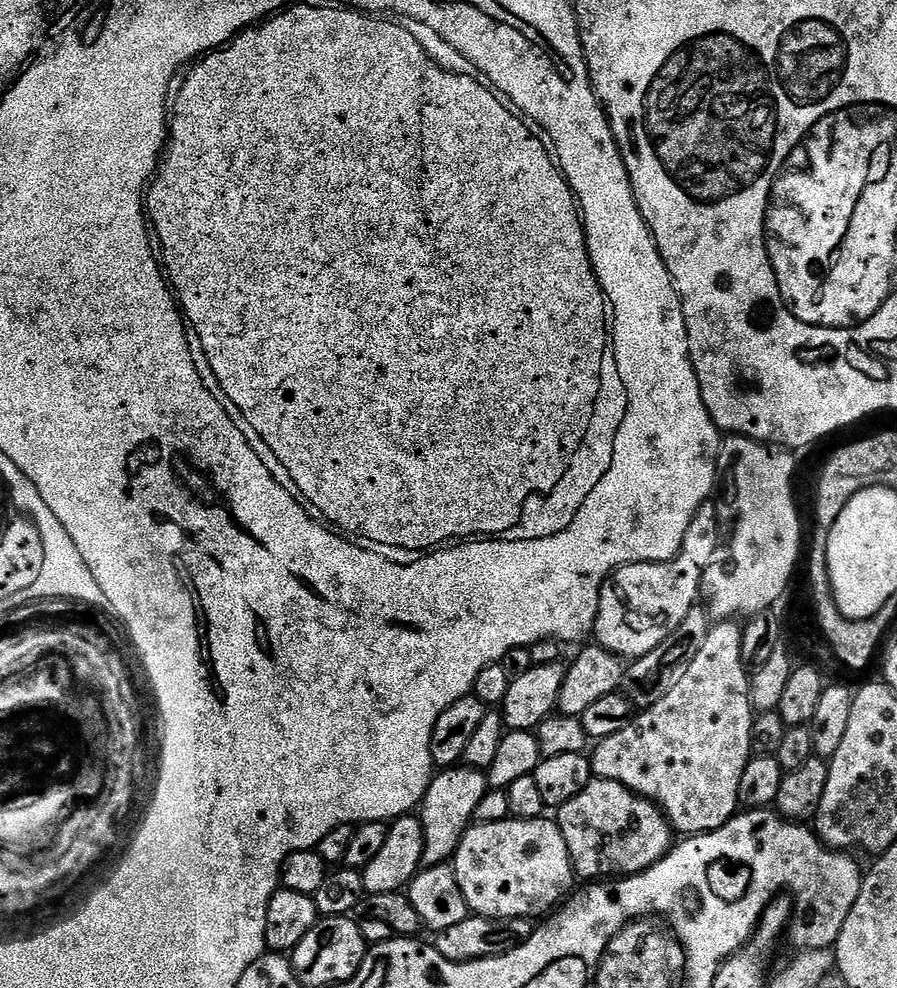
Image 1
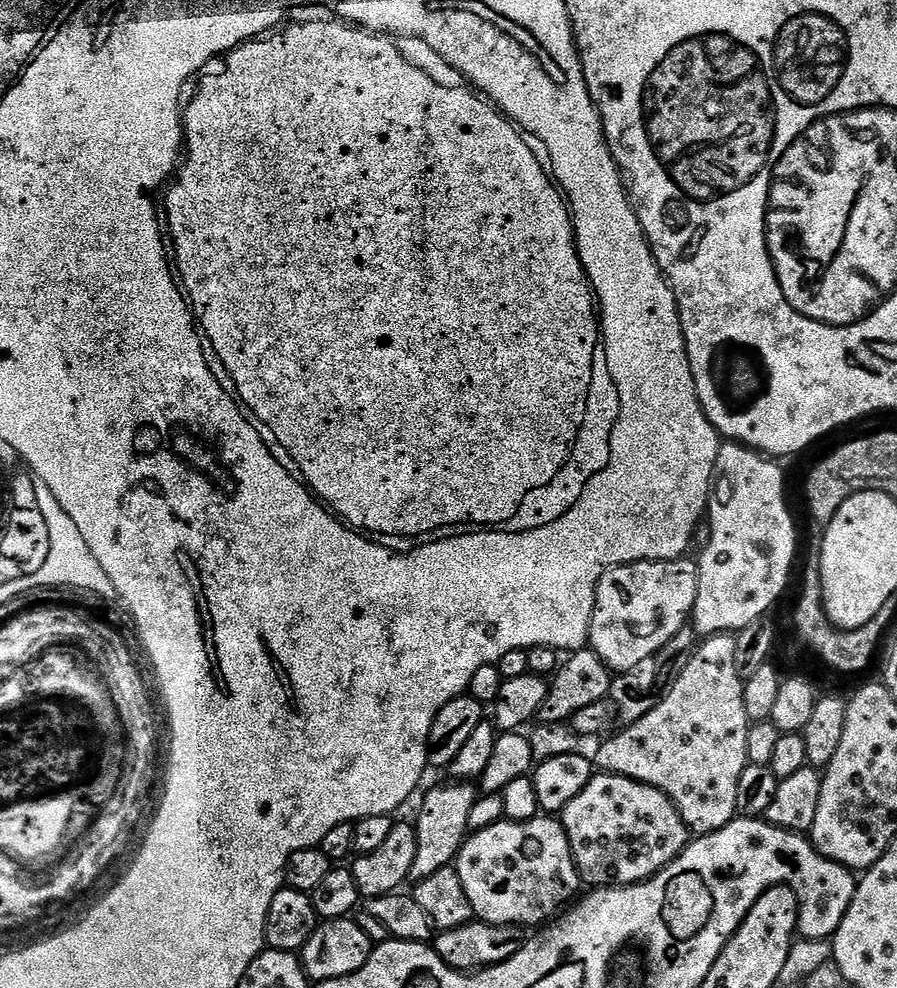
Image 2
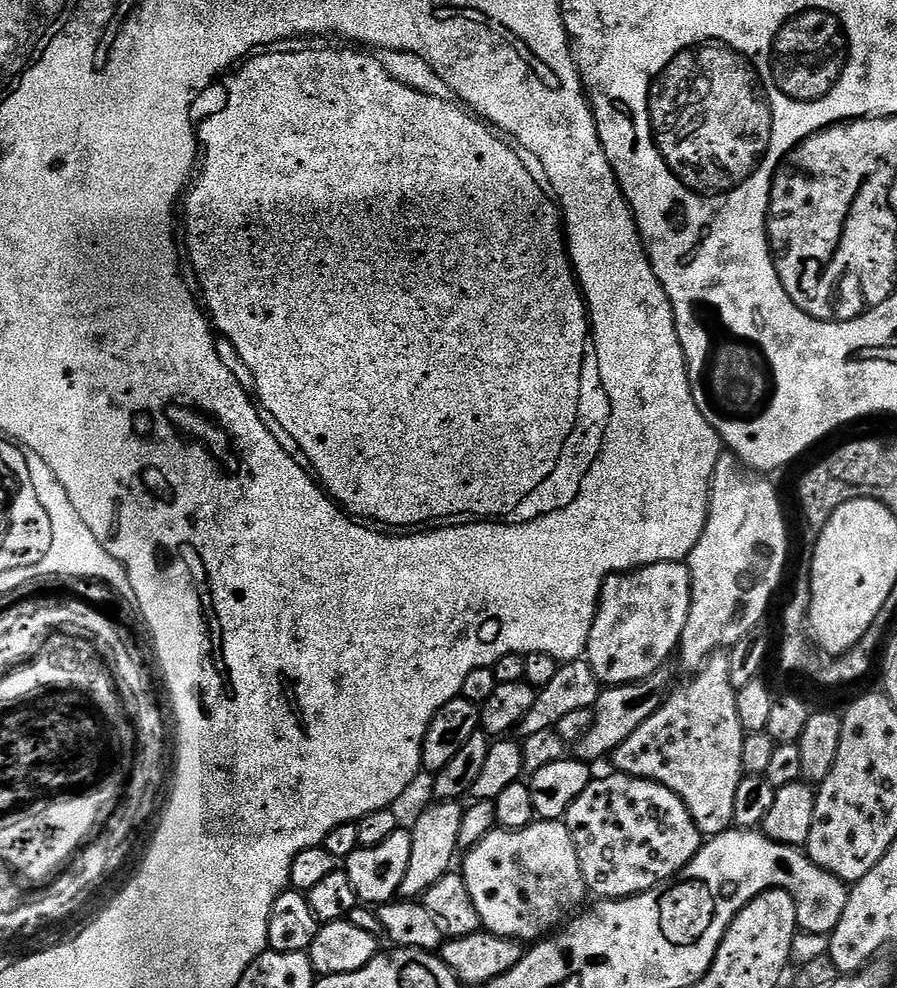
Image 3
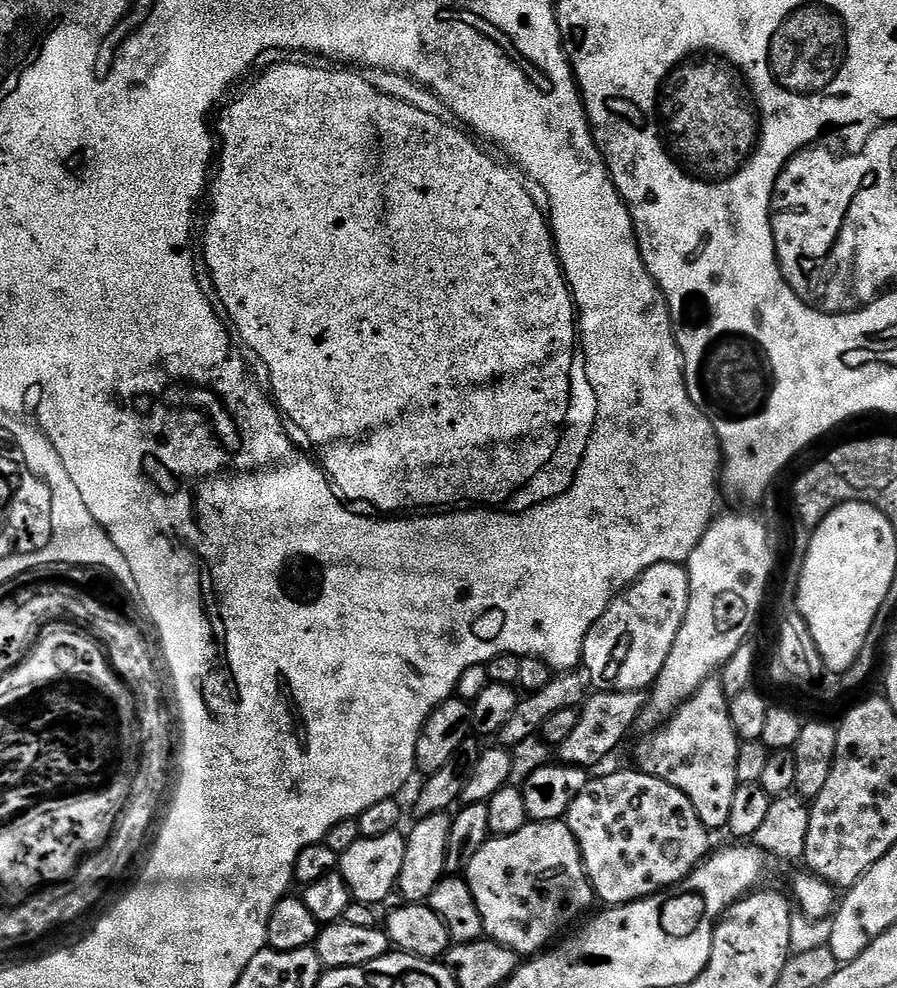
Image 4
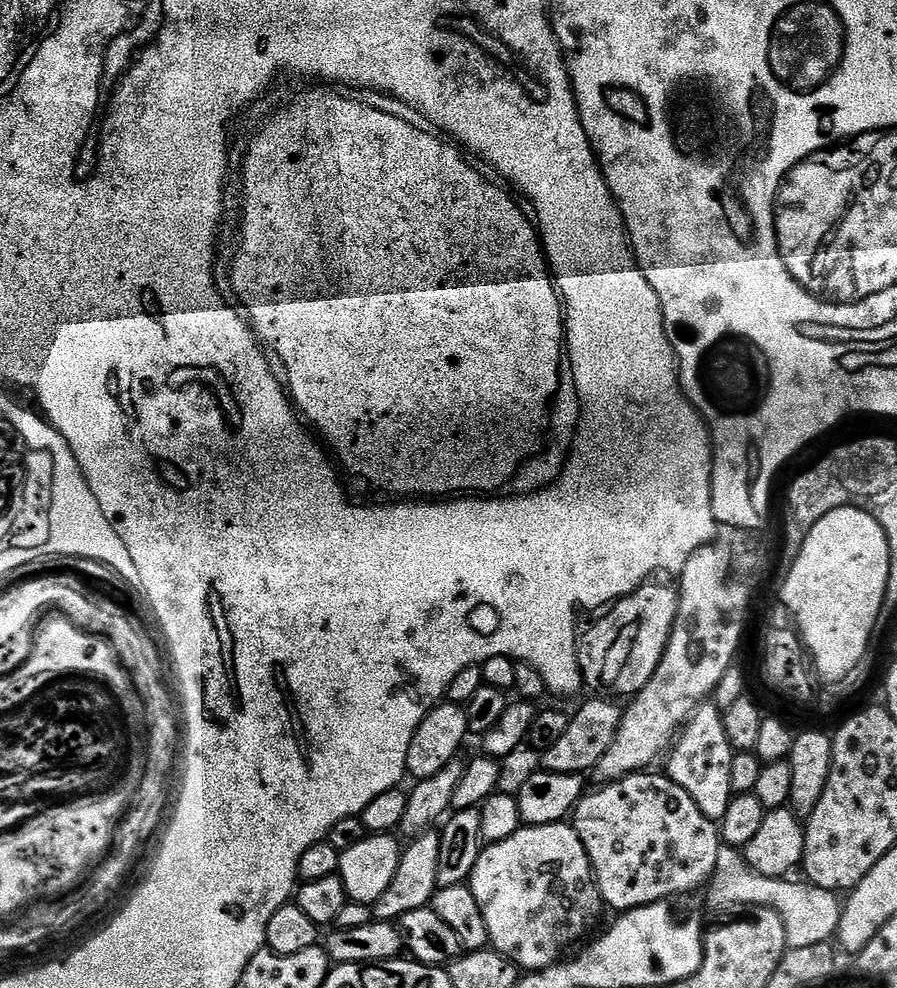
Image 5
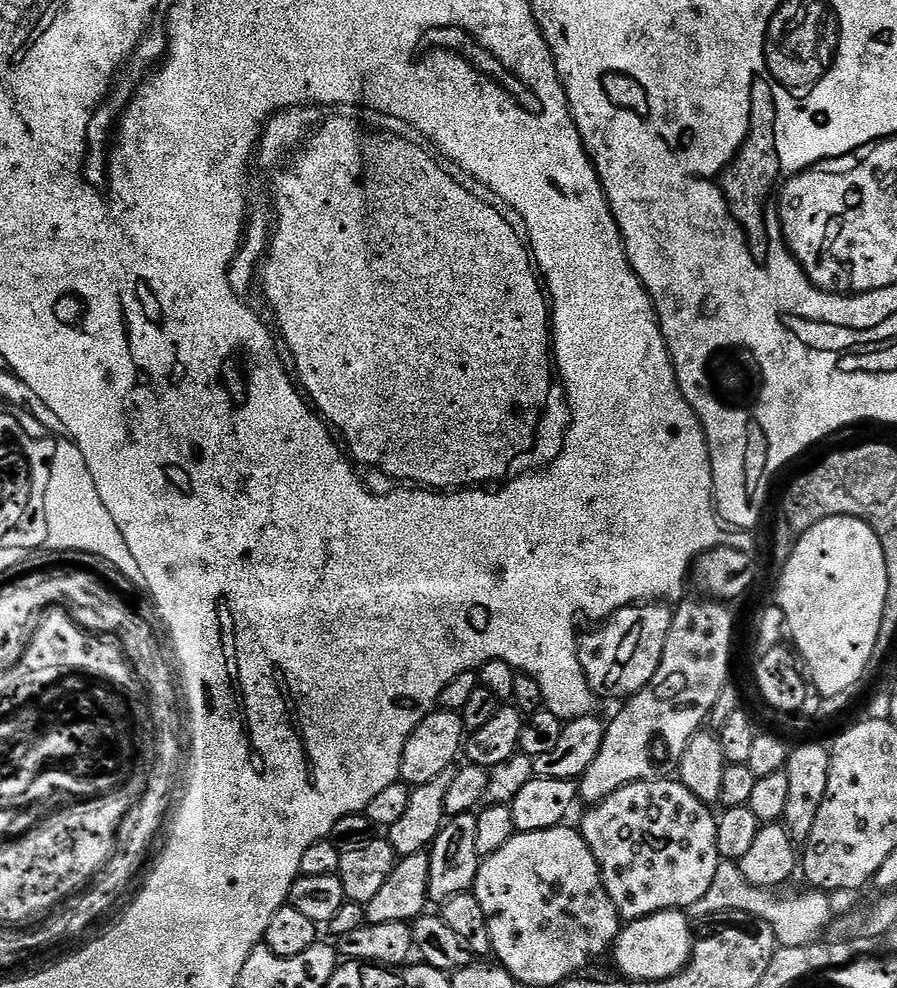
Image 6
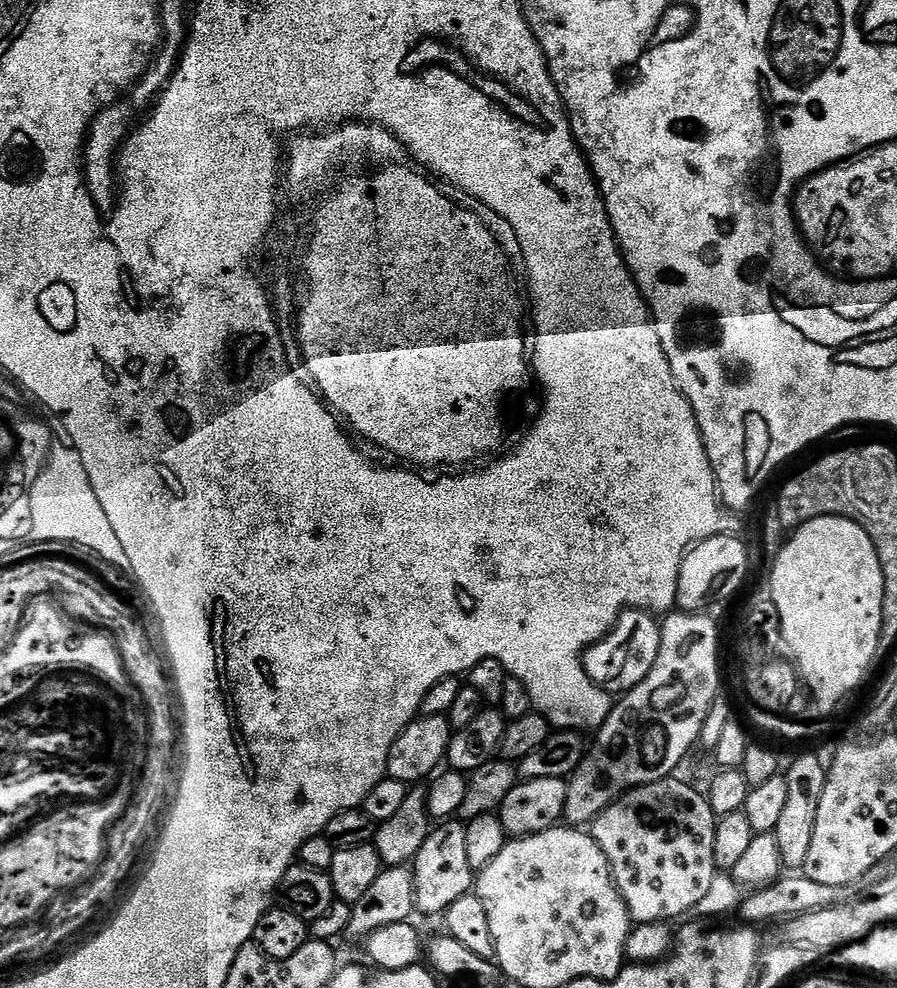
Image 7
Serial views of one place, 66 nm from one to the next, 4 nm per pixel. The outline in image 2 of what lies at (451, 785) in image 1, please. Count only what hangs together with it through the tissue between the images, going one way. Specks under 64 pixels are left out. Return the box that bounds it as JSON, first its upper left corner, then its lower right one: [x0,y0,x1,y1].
[408,782,478,881]

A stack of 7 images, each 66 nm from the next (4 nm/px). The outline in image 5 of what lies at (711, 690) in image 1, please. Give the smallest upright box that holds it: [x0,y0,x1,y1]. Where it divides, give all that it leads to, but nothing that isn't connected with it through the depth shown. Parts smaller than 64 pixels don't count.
[666,702,734,822]

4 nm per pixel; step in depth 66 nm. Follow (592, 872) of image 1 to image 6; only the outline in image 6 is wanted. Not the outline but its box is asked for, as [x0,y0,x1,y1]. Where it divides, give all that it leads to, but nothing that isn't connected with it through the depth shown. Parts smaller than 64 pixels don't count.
[578,779,722,921]

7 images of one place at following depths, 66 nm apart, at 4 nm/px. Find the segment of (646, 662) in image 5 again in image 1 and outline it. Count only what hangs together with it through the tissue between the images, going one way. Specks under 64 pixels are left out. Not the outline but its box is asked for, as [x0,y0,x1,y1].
[592,502,722,660]

